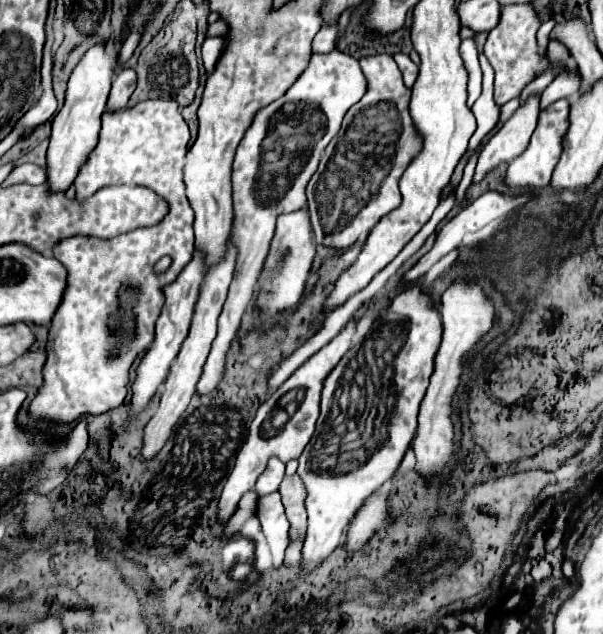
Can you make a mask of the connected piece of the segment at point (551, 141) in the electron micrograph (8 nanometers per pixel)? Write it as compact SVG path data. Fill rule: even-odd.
M561 98L561 100L553 102L551 106L547 106L545 110L541 110L537 128L531 136L527 150L523 154L519 154L519 158L513 158L509 162L507 184L509 186L523 186L523 188L543 188L543 186L547 186L551 182L553 168L559 162L561 138L563 138L567 126L569 126L569 100L567 98Z

